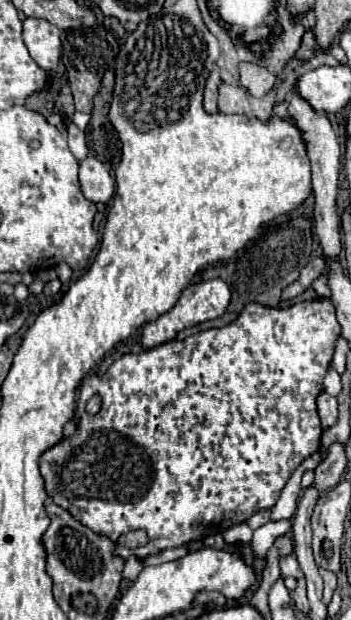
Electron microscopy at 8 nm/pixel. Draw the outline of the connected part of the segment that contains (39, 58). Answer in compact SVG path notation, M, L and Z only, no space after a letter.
M27 17L23 21L23 41L35 63L47 71L49 77L57 73L61 57L59 29L45 19Z

